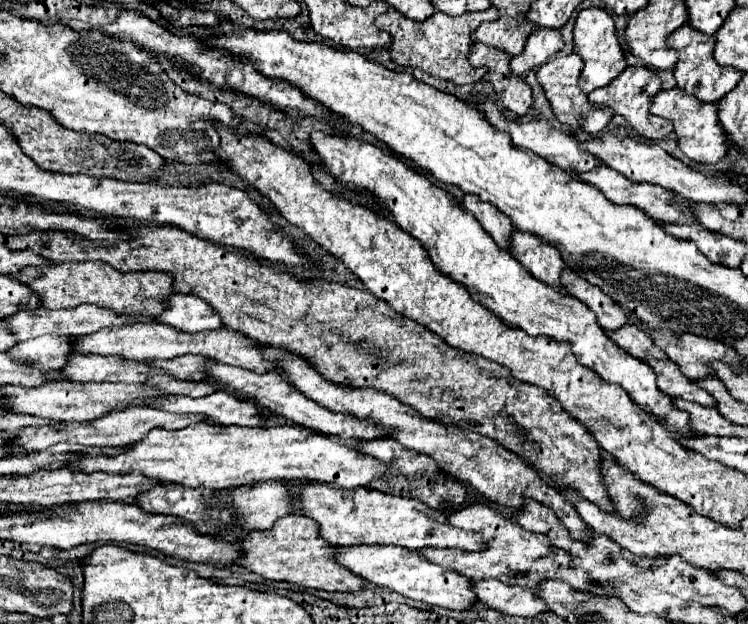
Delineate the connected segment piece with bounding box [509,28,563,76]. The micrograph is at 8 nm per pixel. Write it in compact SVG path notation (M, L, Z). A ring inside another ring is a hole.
M537 28L525 42L523 54L511 58L509 68L511 74L515 76L525 76L529 70L543 66L549 62L553 54L557 54L563 48L563 38L559 30L547 30L547 28Z

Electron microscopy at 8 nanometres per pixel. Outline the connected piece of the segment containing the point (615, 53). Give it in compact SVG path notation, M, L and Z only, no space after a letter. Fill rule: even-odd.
M585 8L579 12L575 20L575 30L573 30L573 52L579 54L585 62L581 76L579 76L579 88L589 94L595 88L607 86L611 80L615 80L625 68L625 56L619 46L617 34L615 34L615 24L613 18L601 10L601 8Z

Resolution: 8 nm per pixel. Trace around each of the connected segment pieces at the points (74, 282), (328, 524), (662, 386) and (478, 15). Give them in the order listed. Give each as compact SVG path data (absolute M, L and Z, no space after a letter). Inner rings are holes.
M75 262L75 264L43 264L29 266L17 274L17 280L31 288L41 304L49 310L75 308L79 304L93 304L101 308L111 308L119 316L153 318L163 312L163 300L173 294L173 276L163 272L117 272L107 262Z
M309 482L299 488L303 514L313 518L327 540L333 546L353 546L353 544L391 544L409 550L421 550L425 546L433 548L459 548L459 550L479 550L481 538L469 534L461 528L451 528L445 520L443 510L433 510L427 504L413 498L399 498L379 490L369 488L333 488L329 484Z
M651 358L647 360L647 364L657 374L657 386L661 392L669 394L671 398L681 398L687 402L697 402L707 408L715 408L715 398L709 392L703 392L703 388L699 388L693 380L683 376L675 362Z
M389 8L385 14L375 18L375 24L379 30L385 30L391 34L393 42L391 42L389 52L391 52L391 58L399 66L419 68L435 78L449 80L455 84L471 84L471 82L481 80L483 74L487 72L487 68L473 68L467 62L467 54L473 44L471 32L479 28L481 22L495 20L495 18L497 18L497 10L489 8L485 12L471 12L463 16L447 16L443 12L435 12L423 22L413 22L413 20L407 20L403 14L399 14L395 8Z

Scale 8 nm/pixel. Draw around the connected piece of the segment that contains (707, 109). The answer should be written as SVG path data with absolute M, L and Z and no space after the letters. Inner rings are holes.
M671 88L671 90L661 90L655 96L653 106L651 106L651 114L657 114L657 116L673 122L673 130L677 134L679 148L683 150L683 154L687 158L691 158L699 164L717 164L725 156L729 144L725 140L725 132L723 132L719 118L717 118L717 106L713 102L703 104L697 98L683 94L679 88Z

